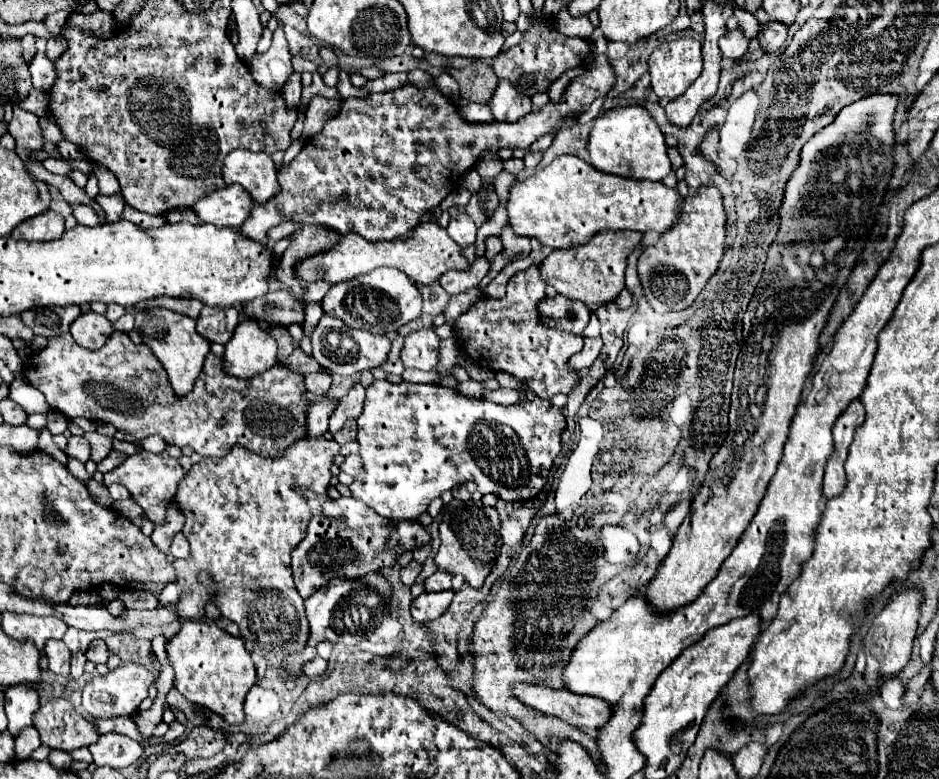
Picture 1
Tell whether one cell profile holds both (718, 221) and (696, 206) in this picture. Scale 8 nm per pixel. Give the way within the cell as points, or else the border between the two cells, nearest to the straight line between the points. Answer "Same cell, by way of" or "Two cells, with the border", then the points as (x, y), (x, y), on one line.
Same cell, by way of (713, 205)

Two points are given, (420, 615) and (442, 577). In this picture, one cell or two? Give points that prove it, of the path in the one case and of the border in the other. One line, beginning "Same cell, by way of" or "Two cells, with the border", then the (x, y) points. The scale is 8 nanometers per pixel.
Two cells, with the border (425, 592), (433, 593), (447, 591), (451, 589)

